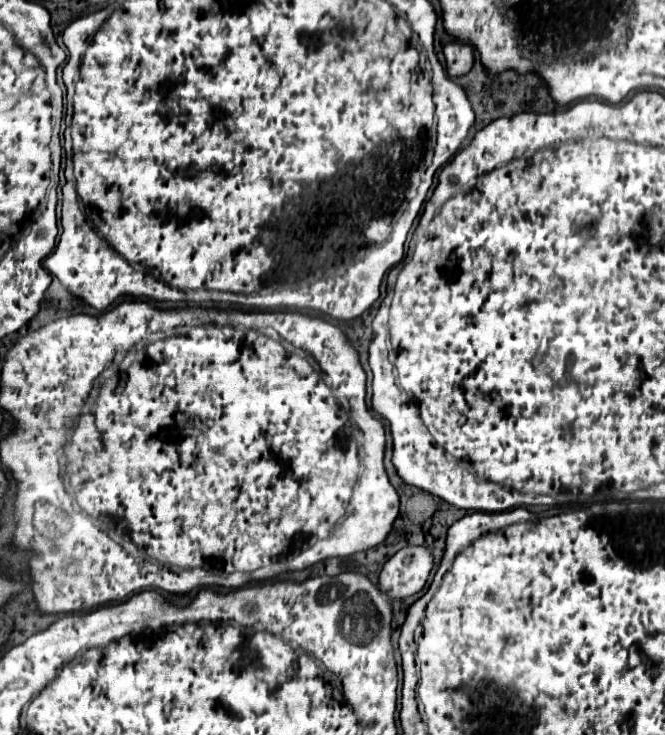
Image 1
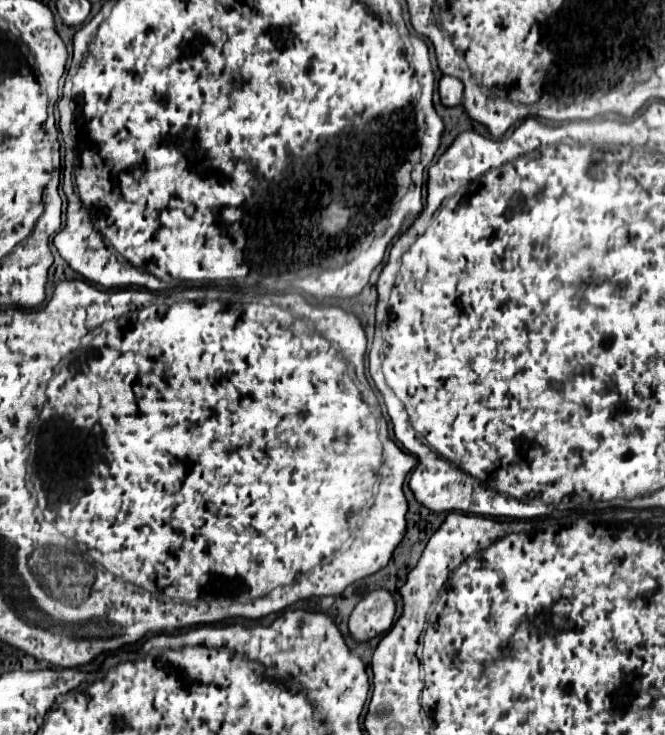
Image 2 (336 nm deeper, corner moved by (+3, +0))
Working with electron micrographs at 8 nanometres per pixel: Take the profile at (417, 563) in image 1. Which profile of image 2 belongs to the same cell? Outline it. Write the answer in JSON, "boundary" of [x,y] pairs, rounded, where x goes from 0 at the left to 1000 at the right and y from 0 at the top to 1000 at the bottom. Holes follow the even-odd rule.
{"boundary":[[[559,803],[532,827],[523,857],[532,873],[553,873],[562,865],[580,863],[589,854],[595,822],[583,803]]]}

